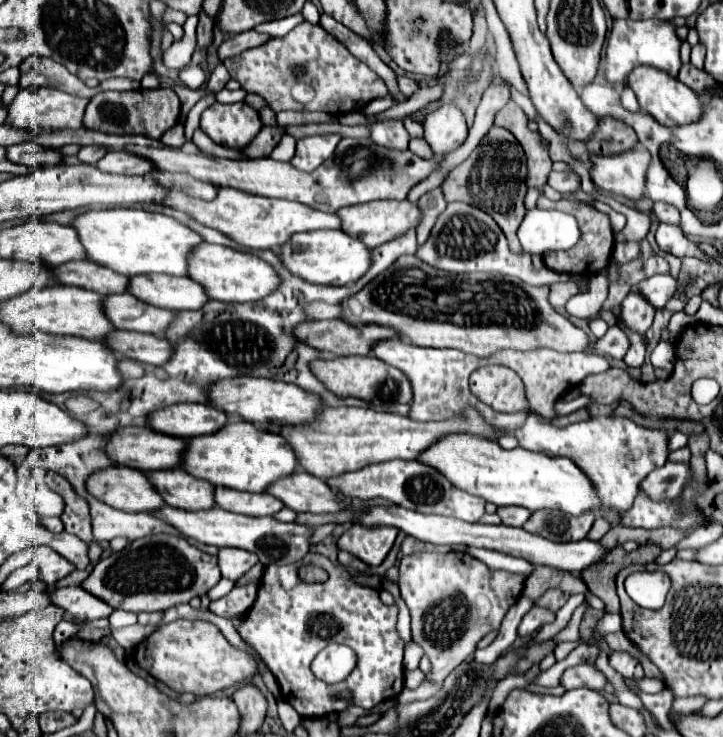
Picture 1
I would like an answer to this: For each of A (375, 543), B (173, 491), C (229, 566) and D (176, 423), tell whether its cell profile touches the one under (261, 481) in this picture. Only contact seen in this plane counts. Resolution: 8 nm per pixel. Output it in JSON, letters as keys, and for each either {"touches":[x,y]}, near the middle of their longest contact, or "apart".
{"A":"apart","B":{"touches":[198,477]},"C":"apart","D":{"touches":[208,434]}}

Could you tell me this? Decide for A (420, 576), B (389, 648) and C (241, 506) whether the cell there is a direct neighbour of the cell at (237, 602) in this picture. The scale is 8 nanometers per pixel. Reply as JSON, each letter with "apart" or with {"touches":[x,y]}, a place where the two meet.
{"A":"apart","B":{"touches":[253,600]},"C":"apart"}

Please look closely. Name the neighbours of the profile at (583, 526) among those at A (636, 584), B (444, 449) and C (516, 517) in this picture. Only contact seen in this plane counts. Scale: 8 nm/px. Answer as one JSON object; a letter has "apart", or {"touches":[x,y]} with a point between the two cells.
{"A":"apart","B":{"touches":[564,512]},"C":{"touches":[527,519]}}

